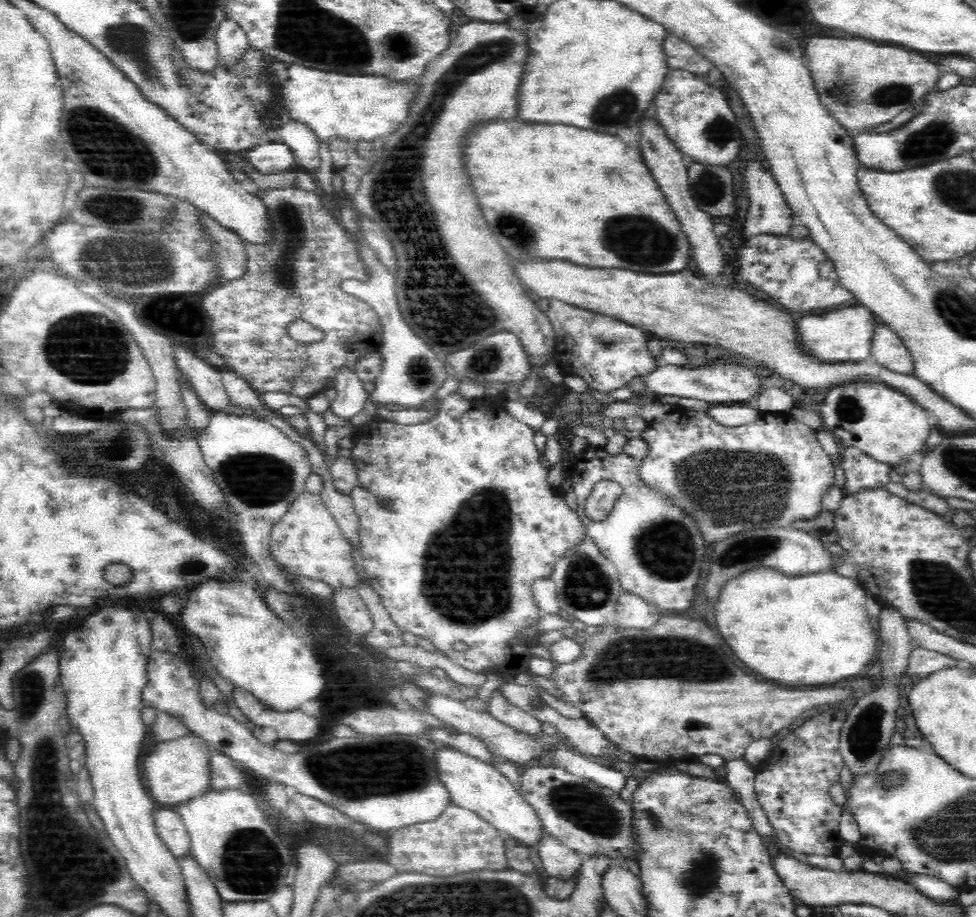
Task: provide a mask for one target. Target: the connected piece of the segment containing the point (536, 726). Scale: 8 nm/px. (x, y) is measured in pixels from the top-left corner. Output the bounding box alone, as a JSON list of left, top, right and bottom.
[486,689,542,734]

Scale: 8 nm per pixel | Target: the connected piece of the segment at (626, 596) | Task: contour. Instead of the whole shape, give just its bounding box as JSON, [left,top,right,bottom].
[616,591,662,630]

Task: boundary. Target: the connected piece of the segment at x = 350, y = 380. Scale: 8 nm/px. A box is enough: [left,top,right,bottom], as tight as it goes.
[330,369,369,421]

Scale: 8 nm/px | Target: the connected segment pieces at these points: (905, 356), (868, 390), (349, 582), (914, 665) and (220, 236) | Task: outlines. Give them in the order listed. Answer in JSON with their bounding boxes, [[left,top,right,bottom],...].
[[871,322,914,373],[820,382,931,464],[269,492,362,590],[905,647,959,684],[199,211,247,280]]

